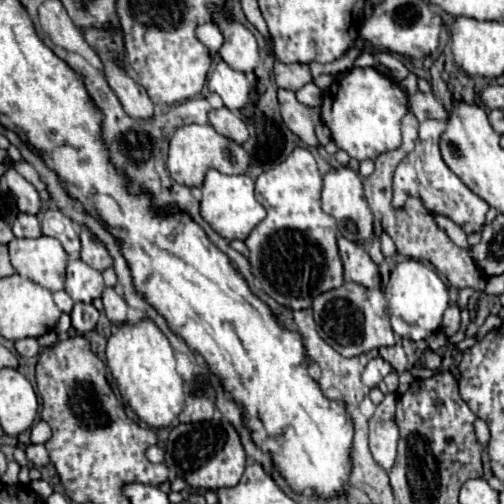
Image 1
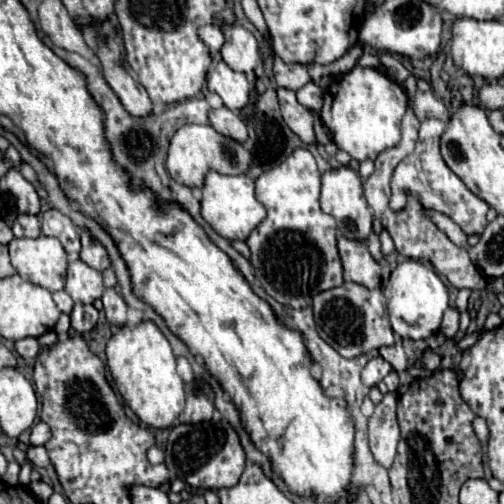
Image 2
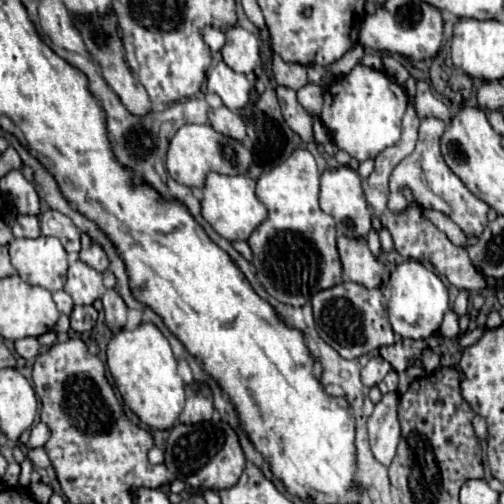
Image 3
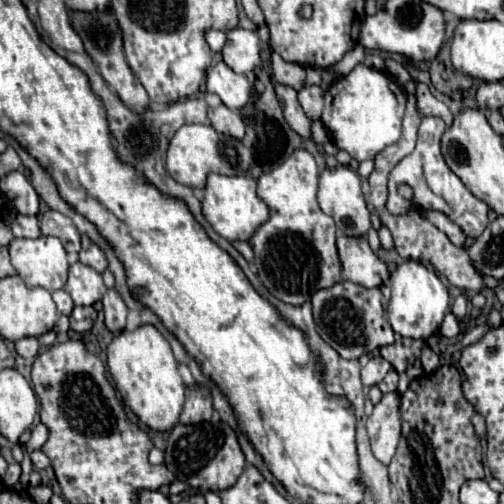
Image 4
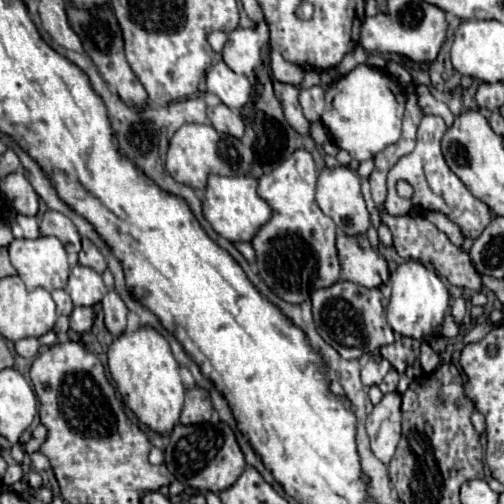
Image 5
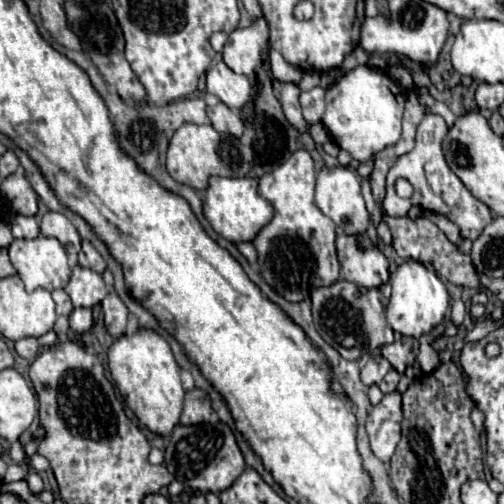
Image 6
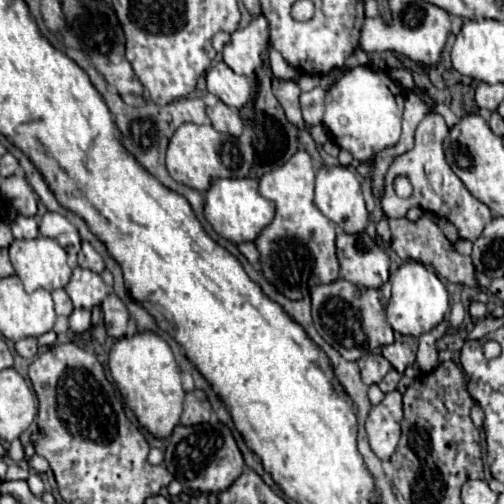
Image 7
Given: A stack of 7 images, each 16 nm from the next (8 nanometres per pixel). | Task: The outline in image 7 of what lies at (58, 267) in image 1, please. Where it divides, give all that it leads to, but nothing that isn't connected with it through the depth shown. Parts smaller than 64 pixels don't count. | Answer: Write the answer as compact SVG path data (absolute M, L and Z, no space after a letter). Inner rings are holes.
M38 236L32 240L14 240L10 246L10 260L28 292L36 288L48 292L64 288L72 276L64 248L52 238Z

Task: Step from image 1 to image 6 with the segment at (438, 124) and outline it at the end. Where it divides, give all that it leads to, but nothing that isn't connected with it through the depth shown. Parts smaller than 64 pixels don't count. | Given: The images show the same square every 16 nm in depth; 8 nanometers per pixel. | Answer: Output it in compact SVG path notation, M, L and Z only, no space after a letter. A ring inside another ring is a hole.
M426 114L424 116L424 120L420 122L420 126L416 130L416 146L414 146L414 150L404 154L404 156L400 156L392 164L392 168L388 170L386 196L382 200L382 208L392 218L404 216L404 198L400 198L396 194L394 182L396 182L396 178L408 178L408 182L414 186L414 194L408 198L408 210L412 206L418 206L422 210L442 214L450 222L454 222L458 226L462 238L476 240L480 236L480 232L484 230L484 226L492 220L492 214L490 214L490 208L484 202L480 202L478 198L474 198L468 192L468 188L460 182L460 178L446 164L444 154L442 154L442 140L444 140L446 132L448 132L448 126L442 120L442 116L438 116L438 114Z

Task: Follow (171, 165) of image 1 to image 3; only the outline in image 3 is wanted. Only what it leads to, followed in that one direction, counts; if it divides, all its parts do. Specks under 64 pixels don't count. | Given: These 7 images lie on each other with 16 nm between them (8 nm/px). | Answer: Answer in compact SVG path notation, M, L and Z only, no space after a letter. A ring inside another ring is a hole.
M186 124L170 140L166 170L176 182L190 186L190 188L202 188L208 172L236 176L236 174L246 174L250 164L252 164L252 152L244 148L242 142L224 134L218 134L210 124L202 124L202 126Z

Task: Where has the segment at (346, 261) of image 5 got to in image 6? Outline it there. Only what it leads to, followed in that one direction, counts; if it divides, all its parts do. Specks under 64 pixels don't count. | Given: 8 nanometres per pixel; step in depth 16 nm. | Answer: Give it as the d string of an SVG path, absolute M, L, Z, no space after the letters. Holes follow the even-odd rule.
M338 234L336 238L340 278L364 288L380 288L388 278L388 258L372 244L368 234Z

